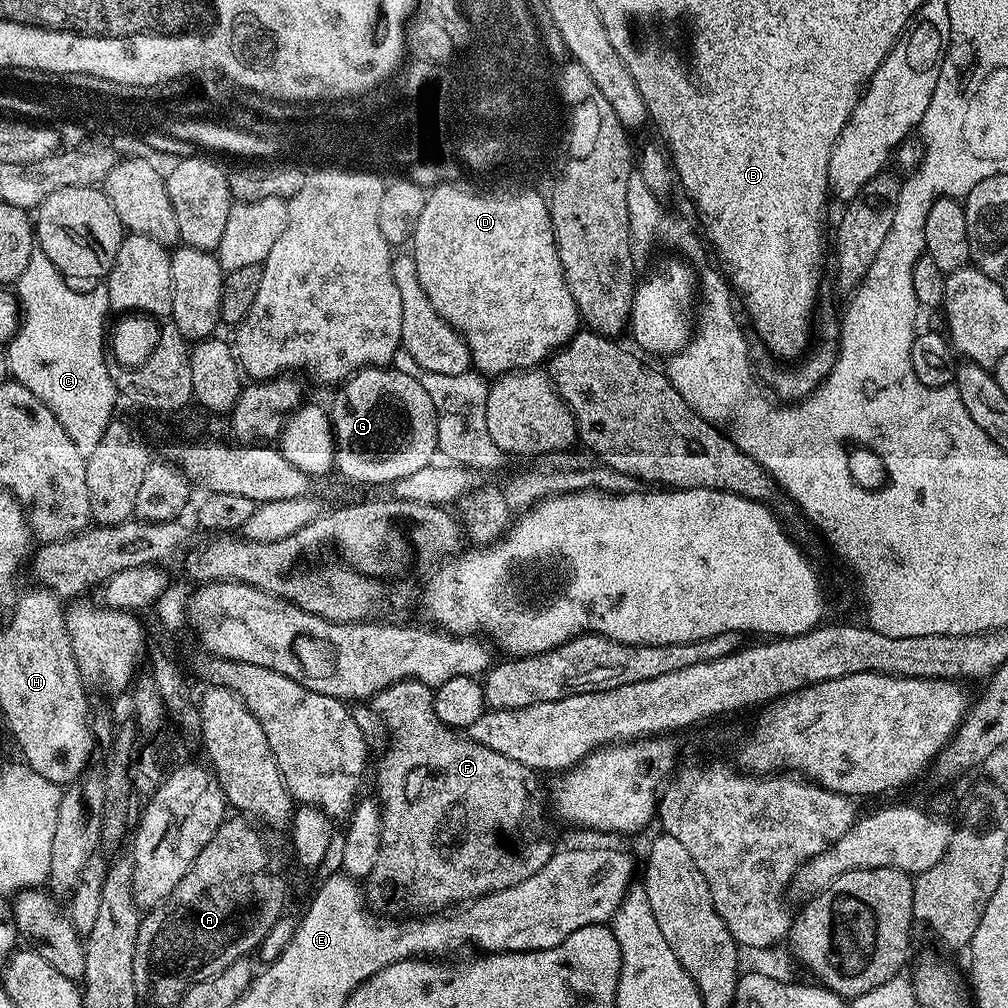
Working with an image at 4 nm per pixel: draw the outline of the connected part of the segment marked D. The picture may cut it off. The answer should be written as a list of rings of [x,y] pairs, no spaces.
[[[440,183],[425,195],[410,241],[418,282],[430,298],[430,306],[464,337],[476,372],[495,378],[505,372],[535,369],[568,343],[582,324],[558,258],[548,201],[532,188],[509,196],[479,196],[458,185]]]

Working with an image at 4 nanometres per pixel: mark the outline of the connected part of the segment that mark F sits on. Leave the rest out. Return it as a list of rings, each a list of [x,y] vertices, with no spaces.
[[[399,680],[370,700],[387,735],[392,735],[376,772],[376,784],[380,787],[380,849],[372,872],[366,877],[367,899],[369,896],[377,909],[397,904],[408,907],[412,914],[447,910],[488,892],[526,882],[530,874],[536,874],[550,862],[554,851],[540,817],[544,808],[536,797],[537,777],[533,769],[447,728],[434,714],[433,695],[433,689],[422,682]]]

